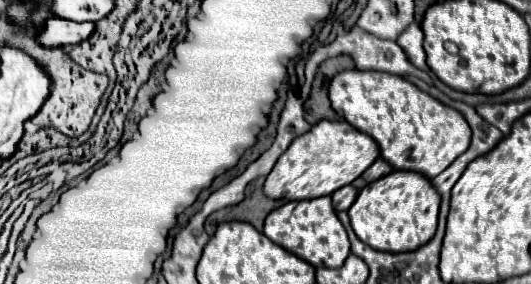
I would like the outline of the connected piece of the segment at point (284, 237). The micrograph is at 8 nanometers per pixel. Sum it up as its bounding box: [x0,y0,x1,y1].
[264,197,350,267]

